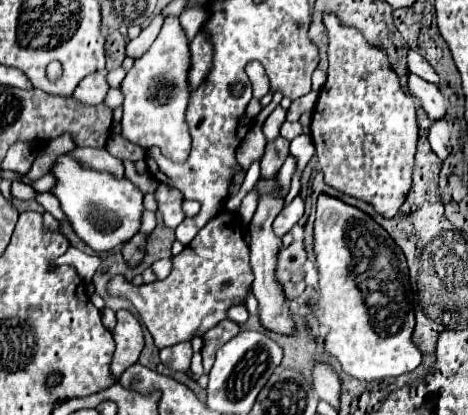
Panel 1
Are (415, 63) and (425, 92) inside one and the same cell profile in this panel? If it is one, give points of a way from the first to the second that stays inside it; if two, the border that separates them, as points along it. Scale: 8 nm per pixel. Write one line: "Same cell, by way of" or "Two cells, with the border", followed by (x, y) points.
Two cells, with the border (408, 72), (414, 73), (421, 79), (429, 81), (429, 83), (437, 84)

